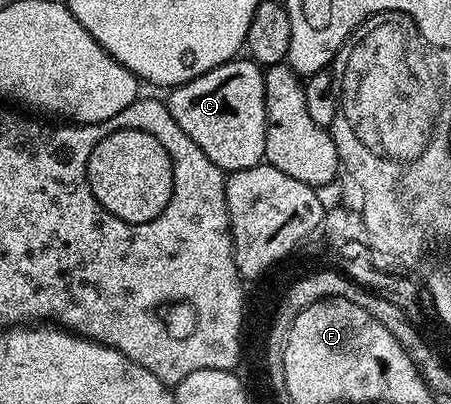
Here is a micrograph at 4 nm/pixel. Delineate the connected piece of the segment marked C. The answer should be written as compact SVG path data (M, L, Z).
M236 57L188 83L174 88L166 100L173 121L197 141L197 145L224 172L256 167L264 162L267 106L264 68L250 57Z

